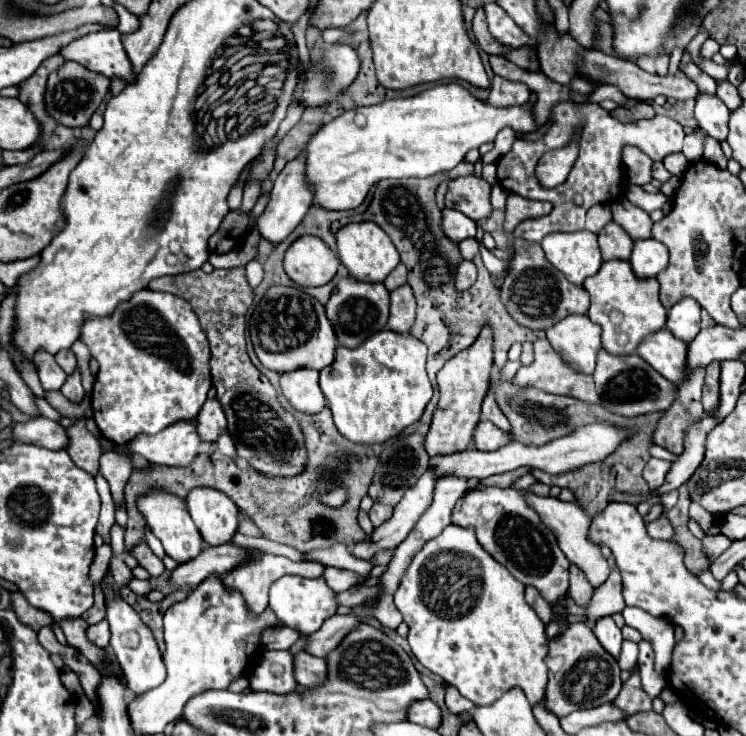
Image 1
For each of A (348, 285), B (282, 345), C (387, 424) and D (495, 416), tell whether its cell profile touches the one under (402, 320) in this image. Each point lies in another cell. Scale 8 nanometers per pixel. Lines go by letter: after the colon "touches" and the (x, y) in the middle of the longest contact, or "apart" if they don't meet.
A: touches (389, 309)
B: apart
C: touches (397, 331)
D: apart

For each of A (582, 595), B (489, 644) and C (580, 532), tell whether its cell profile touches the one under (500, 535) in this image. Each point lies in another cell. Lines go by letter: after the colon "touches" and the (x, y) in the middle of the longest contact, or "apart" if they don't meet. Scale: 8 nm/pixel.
A: touches (569, 579)
B: touches (490, 553)
C: touches (546, 527)

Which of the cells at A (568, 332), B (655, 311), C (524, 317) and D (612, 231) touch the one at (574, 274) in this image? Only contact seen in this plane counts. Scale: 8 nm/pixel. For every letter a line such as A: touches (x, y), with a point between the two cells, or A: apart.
A: apart
B: touches (592, 275)
C: touches (556, 268)
D: touches (599, 248)

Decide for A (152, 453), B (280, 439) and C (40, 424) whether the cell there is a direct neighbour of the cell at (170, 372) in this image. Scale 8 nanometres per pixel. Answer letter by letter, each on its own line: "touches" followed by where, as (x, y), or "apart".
A: touches (162, 430)
B: touches (198, 321)
C: apart

